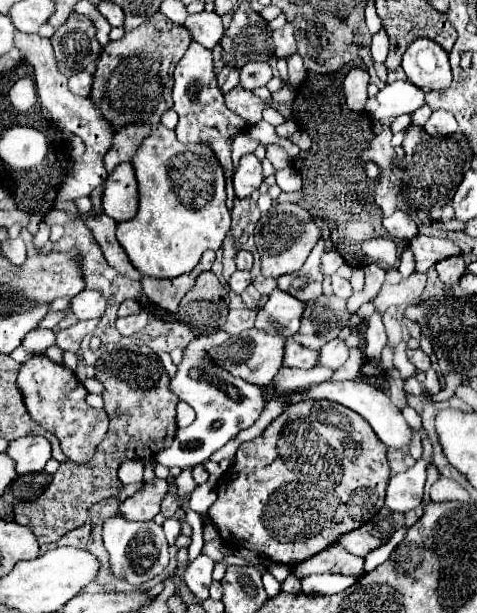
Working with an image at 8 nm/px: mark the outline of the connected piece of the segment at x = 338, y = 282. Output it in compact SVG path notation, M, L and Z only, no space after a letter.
M336 273L331 275L331 283L336 296L348 299L352 295L353 290L349 281L337 276Z

